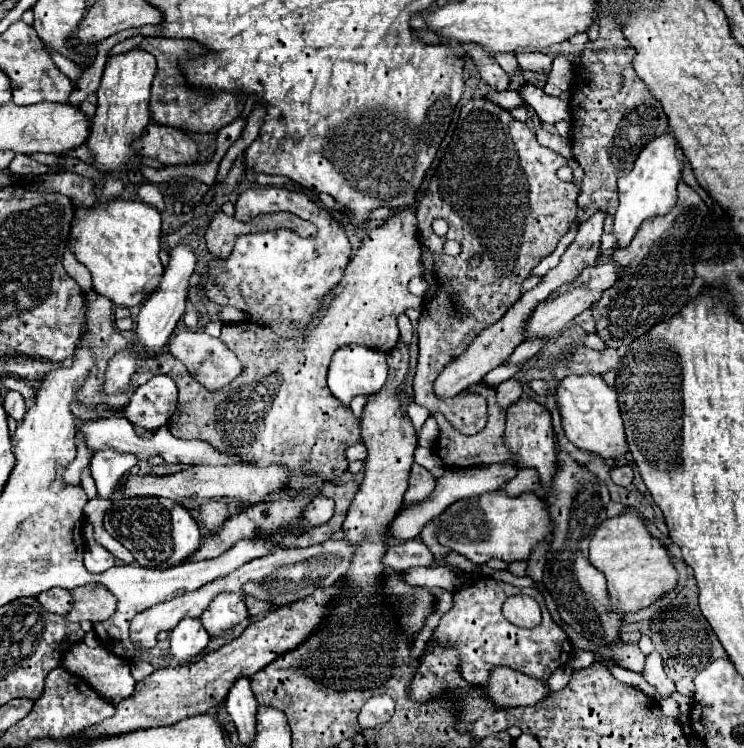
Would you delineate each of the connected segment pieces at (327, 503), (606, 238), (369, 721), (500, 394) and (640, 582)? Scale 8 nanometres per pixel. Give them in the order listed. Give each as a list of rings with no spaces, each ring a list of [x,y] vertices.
[[[314,498],[306,510],[304,510],[304,518],[312,524],[312,526],[320,526],[324,522],[328,522],[334,514],[334,502],[330,498]]]
[[[606,218],[606,224],[604,224],[604,236],[602,236],[602,244],[600,244],[600,250],[606,252],[610,248],[616,246],[616,240],[614,240],[614,234],[612,234],[612,218]]]
[[[386,694],[374,696],[362,706],[358,724],[362,728],[376,728],[376,726],[382,726],[384,722],[388,722],[392,714],[394,714],[394,700]]]
[[[510,378],[496,388],[496,402],[500,408],[506,410],[510,404],[518,402],[518,398],[522,398],[522,394],[524,394],[524,386],[518,380]]]
[[[620,514],[602,522],[590,540],[588,560],[606,576],[610,610],[618,614],[636,612],[650,606],[676,584],[676,570],[668,552],[648,534],[644,522],[634,514]]]

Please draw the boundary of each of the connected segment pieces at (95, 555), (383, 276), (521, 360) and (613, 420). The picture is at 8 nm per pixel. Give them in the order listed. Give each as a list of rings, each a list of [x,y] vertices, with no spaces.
[[[92,544],[84,554],[84,566],[92,574],[102,574],[108,568],[112,568],[114,564],[116,564],[116,558],[100,544]]]
[[[400,210],[392,218],[388,218],[386,224],[380,228],[372,228],[368,236],[364,238],[360,250],[356,256],[348,262],[342,280],[336,284],[334,292],[324,298],[322,308],[312,318],[312,322],[302,330],[302,334],[292,338],[282,338],[274,334],[270,328],[260,328],[254,322],[238,322],[238,324],[226,324],[222,326],[220,340],[240,358],[244,372],[238,376],[230,386],[226,386],[220,392],[208,392],[204,386],[200,386],[184,368],[178,358],[174,358],[168,350],[162,354],[150,356],[134,374],[132,388],[126,394],[118,394],[116,398],[110,398],[108,402],[114,406],[128,404],[132,392],[142,384],[148,382],[154,374],[172,374],[172,378],[178,384],[178,410],[172,416],[168,428],[176,438],[200,438],[210,442],[212,446],[218,446],[218,450],[224,452],[236,452],[242,454],[242,458],[254,462],[256,466],[268,466],[268,464],[284,464],[288,470],[300,470],[306,474],[316,474],[322,480],[334,480],[342,476],[348,468],[344,450],[360,440],[360,422],[354,418],[350,408],[340,406],[340,402],[334,400],[330,390],[326,388],[326,372],[330,366],[330,358],[334,352],[346,344],[362,344],[370,346],[380,352],[390,352],[398,340],[398,316],[404,314],[408,308],[422,308],[424,300],[410,294],[408,282],[412,276],[422,274],[422,250],[420,242],[416,238],[416,214],[412,210]]]
[[[526,340],[514,350],[514,354],[504,364],[514,364],[514,366],[522,368],[544,344],[546,344],[546,340]]]
[[[568,374],[566,378],[556,380],[556,388],[552,388],[552,394],[556,398],[564,434],[574,446],[594,452],[604,460],[616,458],[618,454],[624,454],[628,450],[616,392],[608,388],[600,374]]]

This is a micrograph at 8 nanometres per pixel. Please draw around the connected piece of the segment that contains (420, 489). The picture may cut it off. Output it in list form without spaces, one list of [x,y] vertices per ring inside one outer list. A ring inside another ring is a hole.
[[[414,464],[412,472],[410,472],[408,488],[404,495],[404,505],[412,505],[412,502],[420,502],[424,500],[432,490],[434,490],[436,478],[422,466]]]

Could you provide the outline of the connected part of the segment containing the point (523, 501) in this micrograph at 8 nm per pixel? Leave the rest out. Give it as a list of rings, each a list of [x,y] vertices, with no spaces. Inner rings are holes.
[[[502,490],[460,500],[452,504],[440,516],[444,538],[440,542],[450,550],[466,556],[474,564],[486,564],[490,558],[500,558],[504,562],[526,560],[530,550],[544,538],[550,538],[552,522],[546,510],[546,504],[534,492],[510,498]]]

